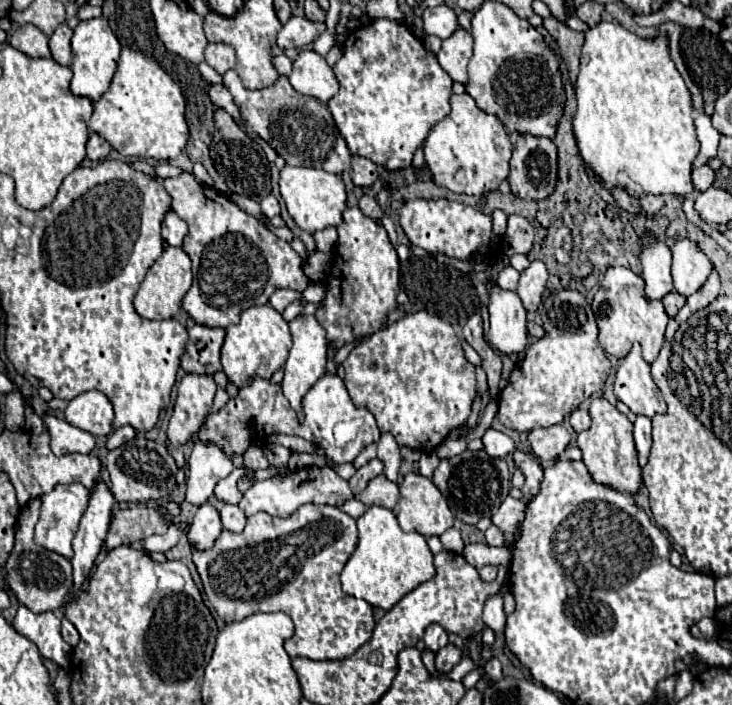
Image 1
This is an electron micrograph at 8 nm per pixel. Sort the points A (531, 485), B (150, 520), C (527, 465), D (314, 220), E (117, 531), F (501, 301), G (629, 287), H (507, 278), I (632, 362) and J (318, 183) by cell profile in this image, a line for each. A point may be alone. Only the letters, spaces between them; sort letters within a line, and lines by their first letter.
A C
B E
D J
F
G
H
I

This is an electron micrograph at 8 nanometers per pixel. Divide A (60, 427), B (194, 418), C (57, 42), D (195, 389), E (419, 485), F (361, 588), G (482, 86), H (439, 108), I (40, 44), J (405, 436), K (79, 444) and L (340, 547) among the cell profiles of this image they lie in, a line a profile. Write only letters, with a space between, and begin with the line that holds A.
A K
B D
C
E
F
G
H
I
J
L

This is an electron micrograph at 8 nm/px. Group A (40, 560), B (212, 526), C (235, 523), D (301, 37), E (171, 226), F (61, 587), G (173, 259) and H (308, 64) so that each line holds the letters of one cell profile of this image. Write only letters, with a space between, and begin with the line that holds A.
A F
B
C
D
E
G
H

